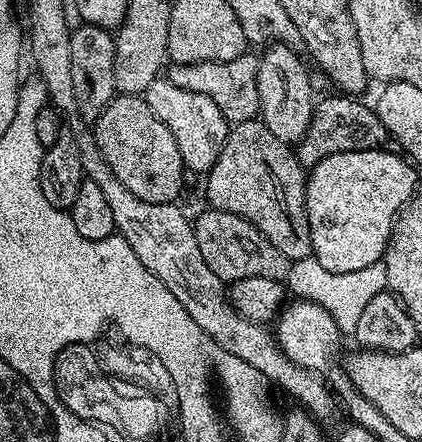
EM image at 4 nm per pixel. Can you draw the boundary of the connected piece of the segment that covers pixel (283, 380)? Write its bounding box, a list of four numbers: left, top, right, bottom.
[69,115,337,418]

